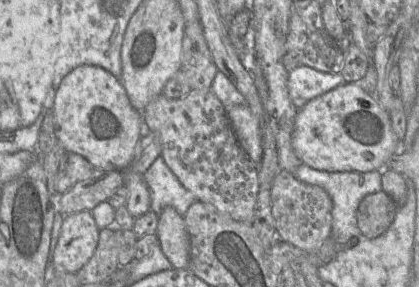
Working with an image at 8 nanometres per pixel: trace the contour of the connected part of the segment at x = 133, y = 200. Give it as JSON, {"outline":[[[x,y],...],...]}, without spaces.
{"outline":[[[94,65],[76,67],[62,80],[54,98],[52,113],[55,135],[66,152],[83,156],[95,169],[122,171],[124,186],[129,190],[126,207],[134,218],[151,210],[150,193],[143,174],[129,171],[135,147],[141,138],[142,118],[141,114],[132,107],[119,78]]]}

